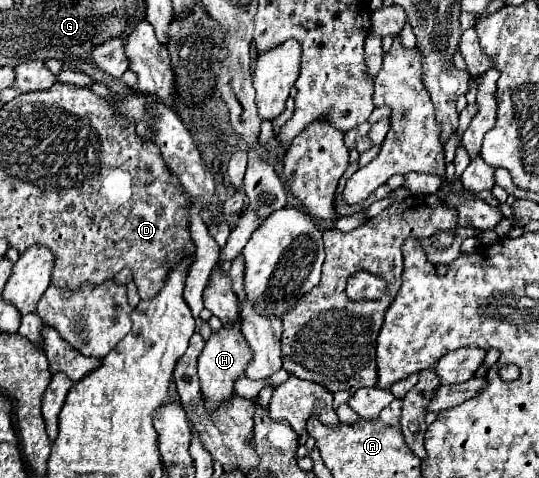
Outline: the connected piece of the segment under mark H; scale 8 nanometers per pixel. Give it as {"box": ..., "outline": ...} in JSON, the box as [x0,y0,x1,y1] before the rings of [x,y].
{"box":[197,324,253,410],"outline":[[[223,324],[217,332],[211,334],[211,338],[205,342],[205,348],[199,356],[199,366],[197,366],[207,410],[215,410],[225,400],[229,400],[229,396],[233,394],[235,380],[245,374],[245,366],[251,362],[251,356],[253,352],[249,350],[249,344],[245,342],[237,324]]]}

